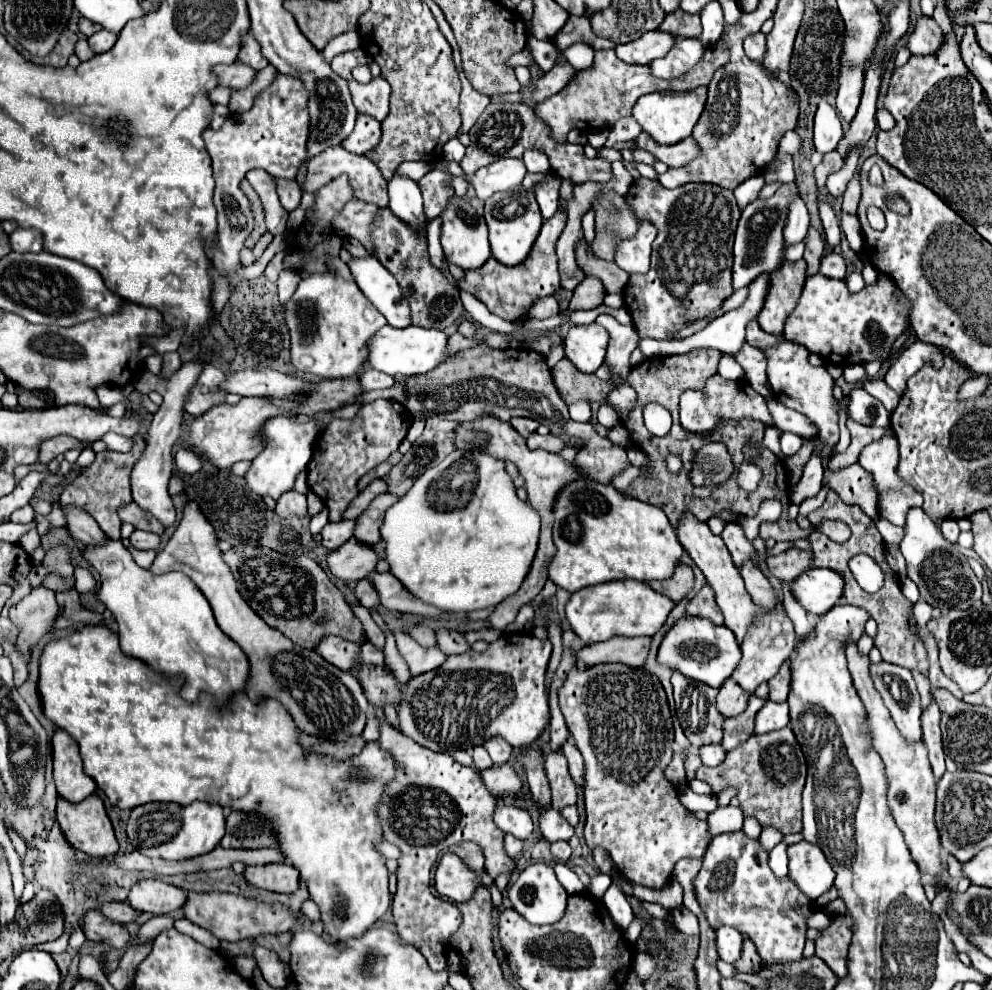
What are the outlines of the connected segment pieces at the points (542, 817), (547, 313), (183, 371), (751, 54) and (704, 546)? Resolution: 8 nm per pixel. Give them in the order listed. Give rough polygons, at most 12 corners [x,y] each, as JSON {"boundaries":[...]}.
{"boundaries":[[[554,808],[539,810],[538,828],[548,842],[570,840],[574,828]],[[554,296],[536,300],[526,318],[544,320],[558,314]],[[202,358],[170,380],[146,370],[136,390],[162,394],[146,450],[132,470],[132,498],[164,526],[176,520],[168,480],[186,392]],[[762,32],[744,40],[746,56],[762,62],[766,54],[766,36]],[[682,514],[682,548],[716,592],[724,626],[742,642],[756,614],[740,572],[706,522]]]}

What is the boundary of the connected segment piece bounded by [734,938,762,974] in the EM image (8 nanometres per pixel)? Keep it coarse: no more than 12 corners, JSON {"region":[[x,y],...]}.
{"region":[[748,938],[742,958],[734,964],[740,972],[758,972],[762,958]]}

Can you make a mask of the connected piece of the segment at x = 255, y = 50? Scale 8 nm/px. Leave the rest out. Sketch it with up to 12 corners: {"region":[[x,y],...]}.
{"region":[[250,34],[242,38],[238,62],[262,70],[268,60]]}

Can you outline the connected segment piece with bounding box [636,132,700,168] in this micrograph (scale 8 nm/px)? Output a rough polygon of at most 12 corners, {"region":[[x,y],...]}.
{"region":[[642,132],[642,150],[652,152],[670,168],[686,166],[700,156],[700,146],[688,136],[674,146],[660,146]]}

